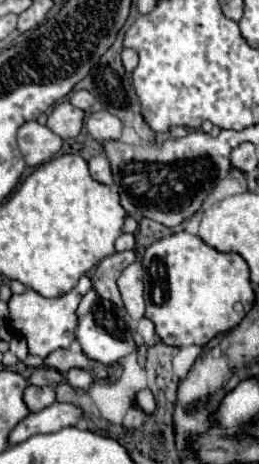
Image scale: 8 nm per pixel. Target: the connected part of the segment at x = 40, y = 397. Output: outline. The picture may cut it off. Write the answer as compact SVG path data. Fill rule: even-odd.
M29 385L25 389L23 401L29 407L29 411L41 411L43 407L49 407L51 403L55 403L55 391L51 387L35 387L35 385Z

